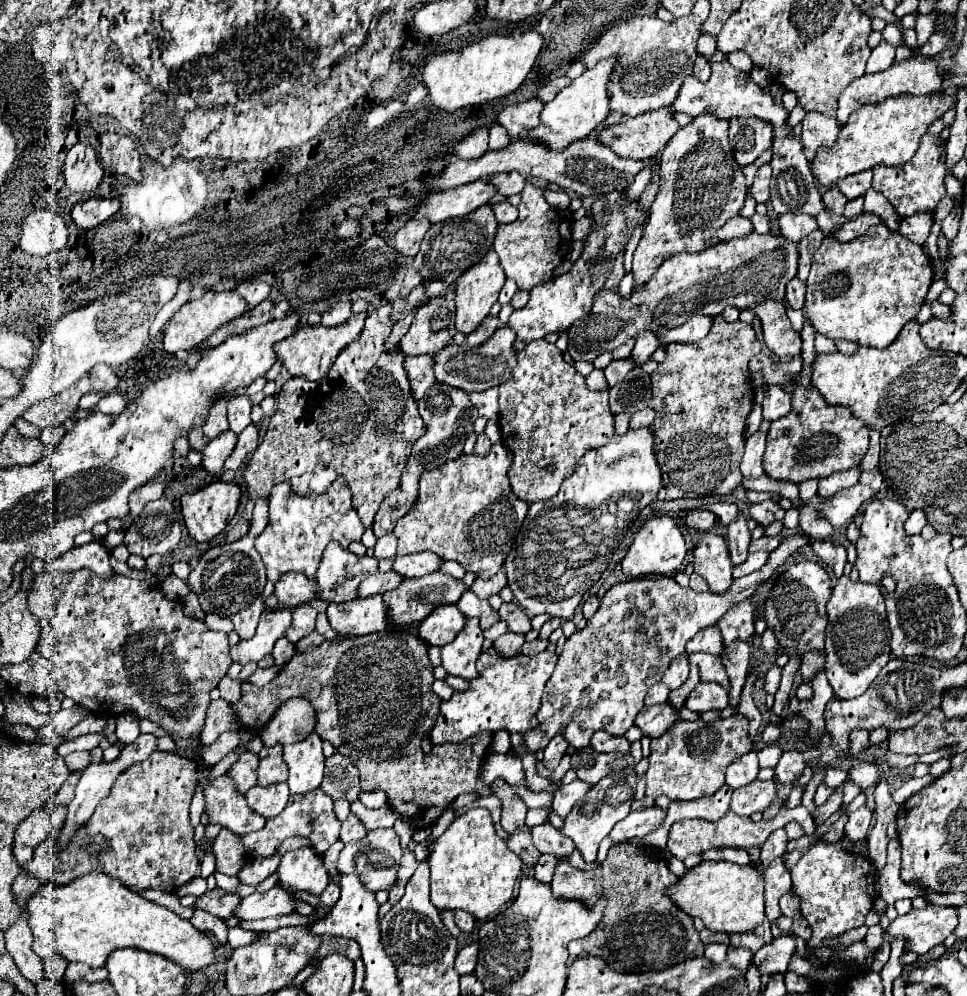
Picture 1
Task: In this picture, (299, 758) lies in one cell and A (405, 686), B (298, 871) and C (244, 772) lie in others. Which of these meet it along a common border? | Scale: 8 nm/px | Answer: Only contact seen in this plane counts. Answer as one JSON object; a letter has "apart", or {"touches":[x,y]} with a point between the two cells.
{"A":{"touches":[318,735]},"B":"apart","C":"apart"}

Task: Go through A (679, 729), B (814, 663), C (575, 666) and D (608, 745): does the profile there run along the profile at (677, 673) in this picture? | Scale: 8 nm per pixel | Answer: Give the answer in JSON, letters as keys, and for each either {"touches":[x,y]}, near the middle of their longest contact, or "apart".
{"A":"apart","B":"apart","C":{"touches":[669,663]},"D":"apart"}

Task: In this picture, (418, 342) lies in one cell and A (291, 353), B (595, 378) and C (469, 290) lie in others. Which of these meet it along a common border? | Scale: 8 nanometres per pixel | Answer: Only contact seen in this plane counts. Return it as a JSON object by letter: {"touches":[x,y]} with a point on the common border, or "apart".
{"A":"apart","B":"apart","C":{"touches":[454,315]}}

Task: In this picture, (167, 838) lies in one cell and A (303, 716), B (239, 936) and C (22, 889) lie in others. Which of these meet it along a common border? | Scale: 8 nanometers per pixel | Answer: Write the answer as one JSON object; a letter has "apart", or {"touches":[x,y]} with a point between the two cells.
{"A":"apart","B":"apart","C":{"touches":[33,877]}}

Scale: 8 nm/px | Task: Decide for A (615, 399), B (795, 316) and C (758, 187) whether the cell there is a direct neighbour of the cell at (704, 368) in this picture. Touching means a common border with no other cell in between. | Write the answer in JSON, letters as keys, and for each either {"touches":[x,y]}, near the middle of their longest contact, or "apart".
{"A":{"touches":[651,390]},"B":"apart","C":"apart"}

